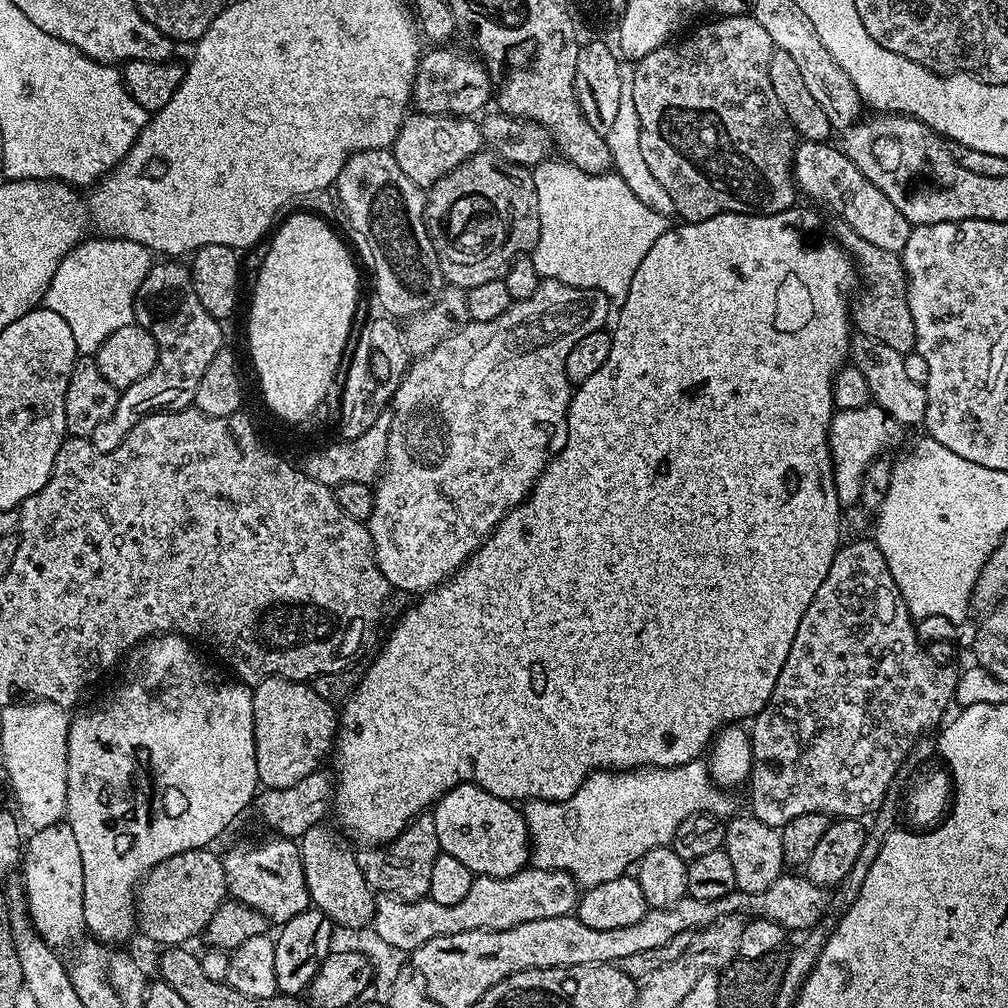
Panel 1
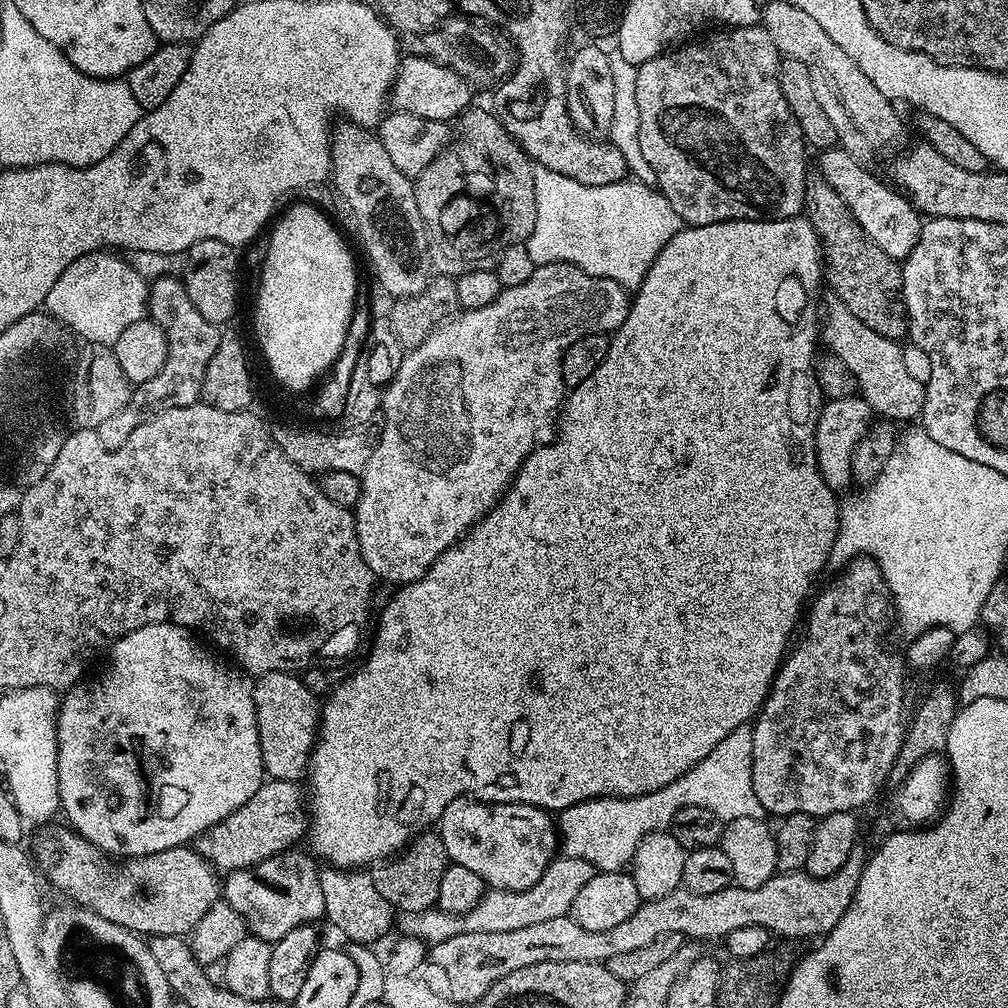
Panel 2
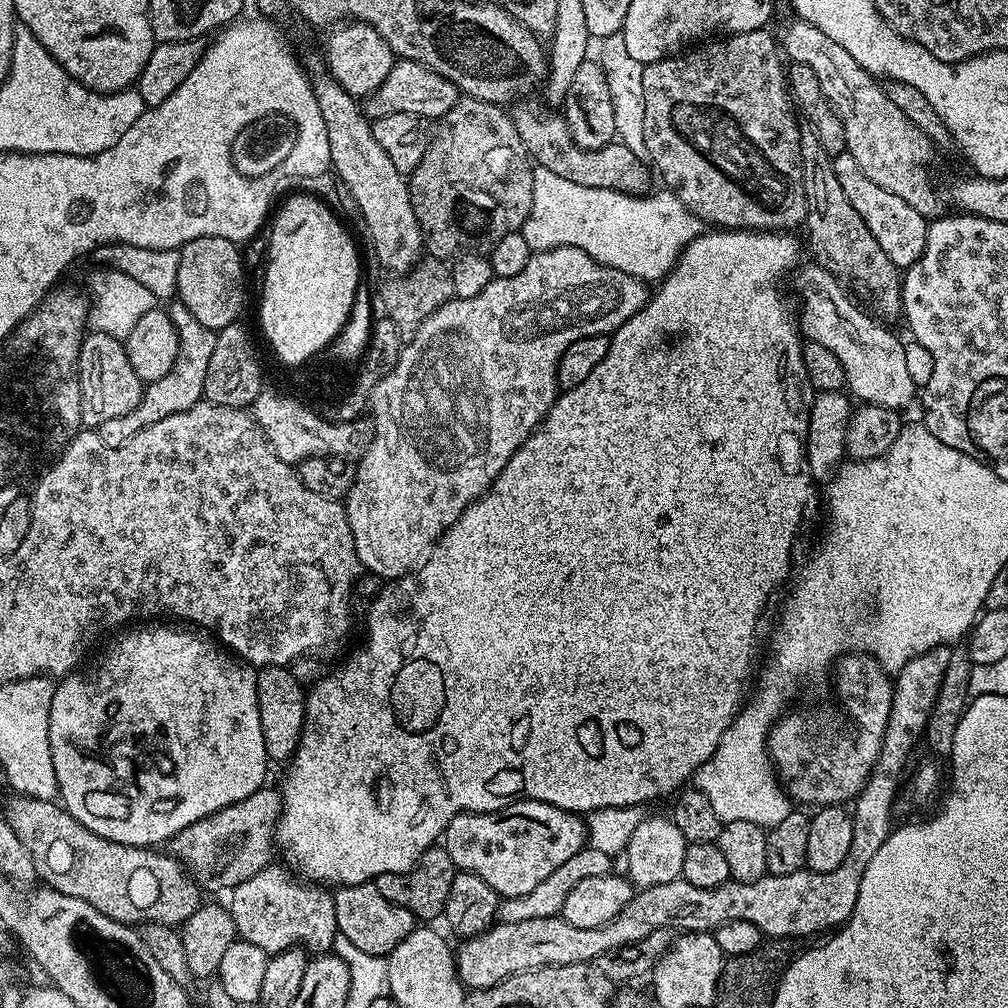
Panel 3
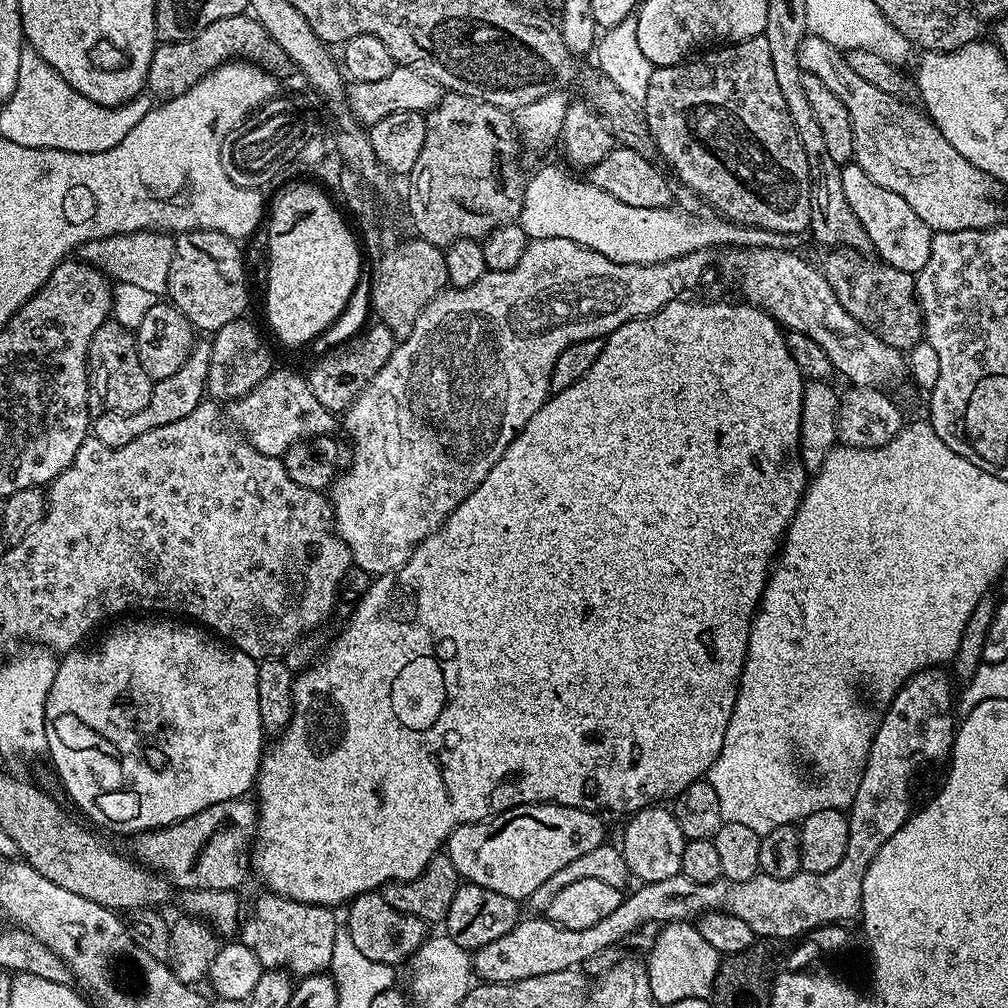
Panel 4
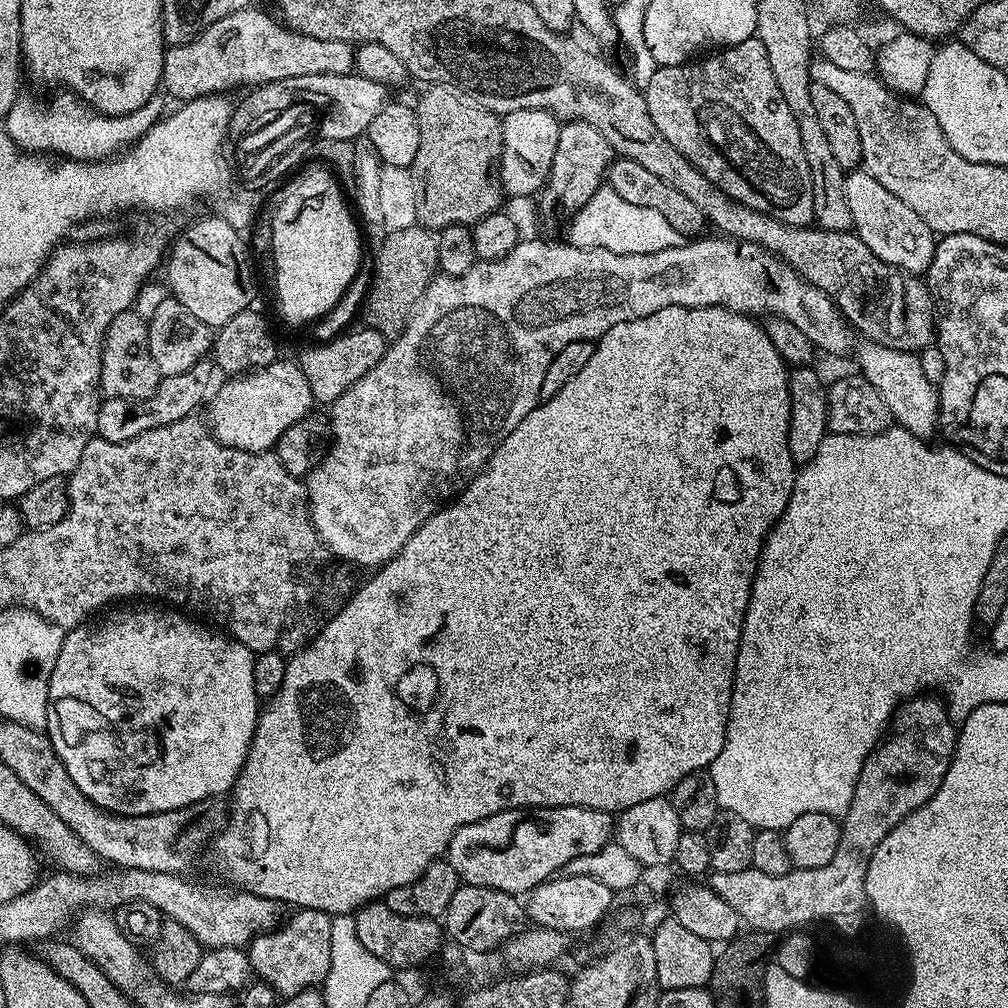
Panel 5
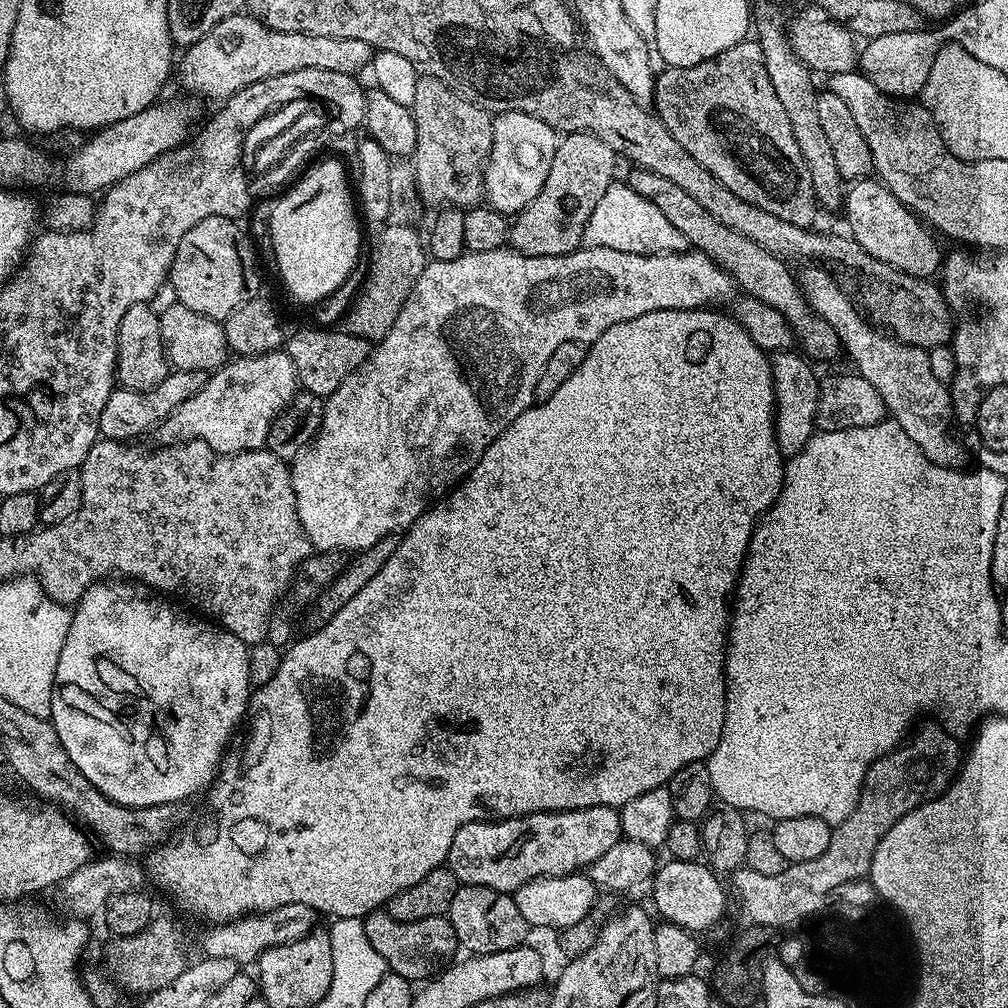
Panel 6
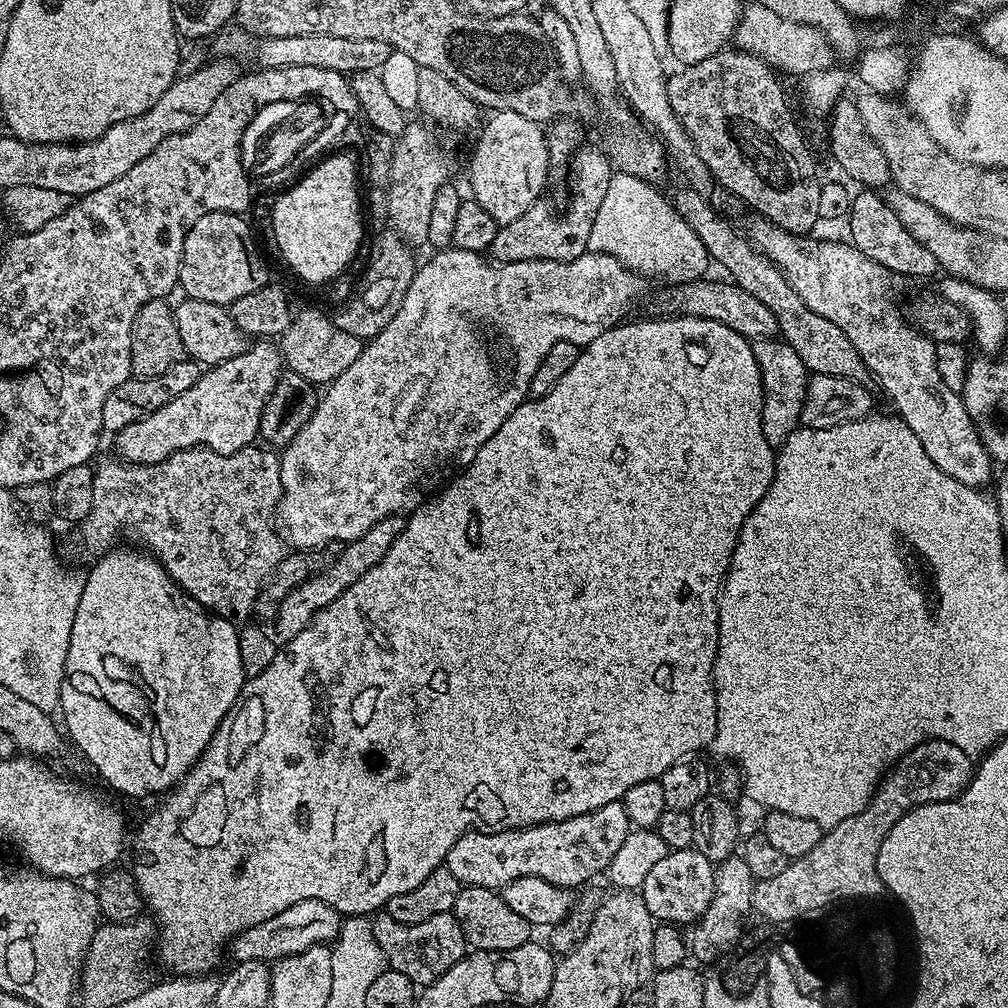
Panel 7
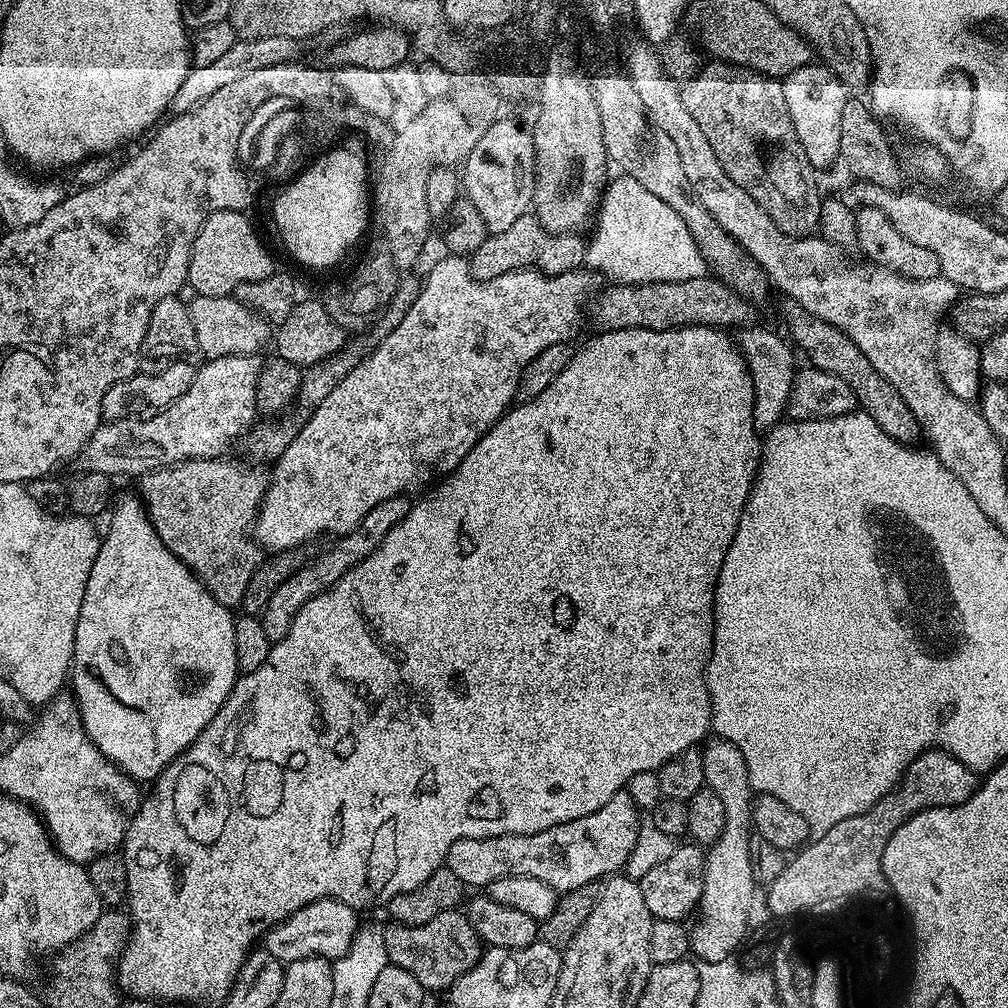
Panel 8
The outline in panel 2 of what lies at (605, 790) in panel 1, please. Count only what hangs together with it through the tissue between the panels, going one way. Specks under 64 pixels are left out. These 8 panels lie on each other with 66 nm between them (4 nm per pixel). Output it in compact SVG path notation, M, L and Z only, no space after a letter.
M747 727L734 730L702 762L698 762L682 778L670 782L653 792L641 796L601 796L599 800L587 800L565 808L558 816L558 832L562 837L562 852L566 856L577 856L590 862L593 869L602 872L618 872L627 869L632 855L638 850L644 836L669 827L668 823L677 819L678 813L685 808L705 808L710 810L722 822L734 818L754 818L760 816L762 809L756 797L752 781L752 734Z

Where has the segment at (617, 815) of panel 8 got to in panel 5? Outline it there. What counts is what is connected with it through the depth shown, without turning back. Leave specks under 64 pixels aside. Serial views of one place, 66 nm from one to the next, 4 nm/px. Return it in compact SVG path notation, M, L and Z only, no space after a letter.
M578 806L511 808L459 828L450 838L446 859L465 884L527 894L563 873L564 867L574 862L574 858L602 850L613 836L611 812Z

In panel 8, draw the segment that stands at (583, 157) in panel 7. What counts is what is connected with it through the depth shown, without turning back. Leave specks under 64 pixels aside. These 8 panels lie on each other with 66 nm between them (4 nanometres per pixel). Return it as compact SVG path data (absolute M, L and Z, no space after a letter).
M527 214L511 223L506 230L496 235L488 235L486 242L478 250L470 253L472 273L480 280L498 278L507 272L517 272L519 268L534 268L547 276L575 272L585 267L585 237L576 232L547 232L535 215Z

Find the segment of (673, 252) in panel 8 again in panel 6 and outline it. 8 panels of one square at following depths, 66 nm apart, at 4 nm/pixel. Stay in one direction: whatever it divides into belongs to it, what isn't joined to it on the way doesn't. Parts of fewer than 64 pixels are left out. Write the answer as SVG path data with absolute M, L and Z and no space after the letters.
M613 182L602 194L602 202L594 206L594 214L590 214L590 220L584 227L584 244L597 248L609 248L610 250L622 250L630 254L642 254L651 256L657 252L679 252L685 247L686 241L683 234L670 224L669 219L658 210L654 202L647 200L633 190L628 182Z

